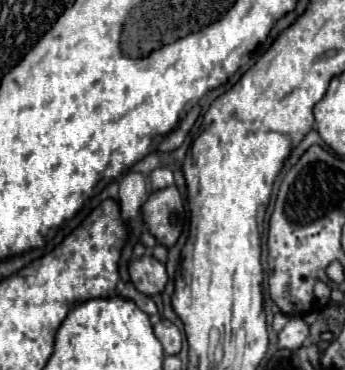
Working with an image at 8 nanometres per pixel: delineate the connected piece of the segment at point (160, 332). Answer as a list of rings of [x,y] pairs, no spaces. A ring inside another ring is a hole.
[[[161,318],[153,328],[155,328],[155,336],[165,348],[165,354],[179,354],[183,342],[183,335],[179,332],[179,328],[165,318]]]

